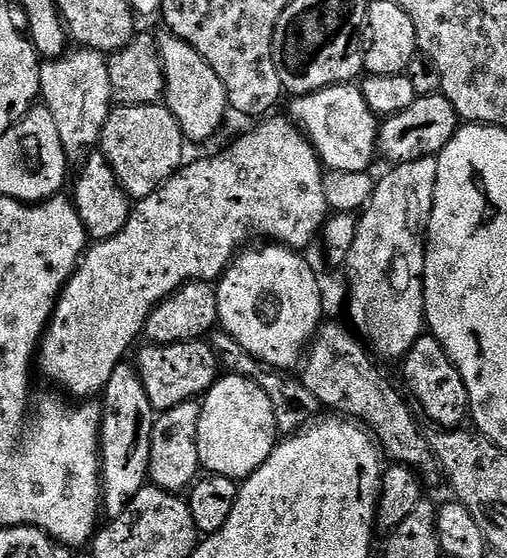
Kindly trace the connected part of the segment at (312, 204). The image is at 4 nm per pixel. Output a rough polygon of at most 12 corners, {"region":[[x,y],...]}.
{"region":[[272,118],[189,161],[85,253],[38,370],[99,395],[153,310],[248,237],[330,217],[308,135]]}

